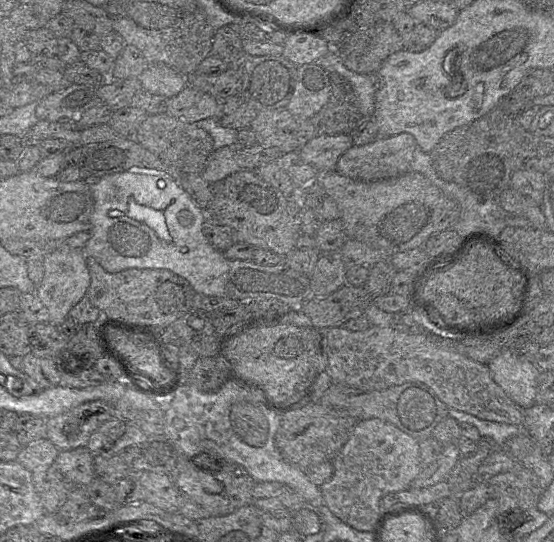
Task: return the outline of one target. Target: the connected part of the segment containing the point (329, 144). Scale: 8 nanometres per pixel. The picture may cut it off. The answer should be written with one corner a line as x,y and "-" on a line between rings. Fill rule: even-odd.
350,134
315,135
299,151
301,159
318,172
336,170
340,156
353,146

